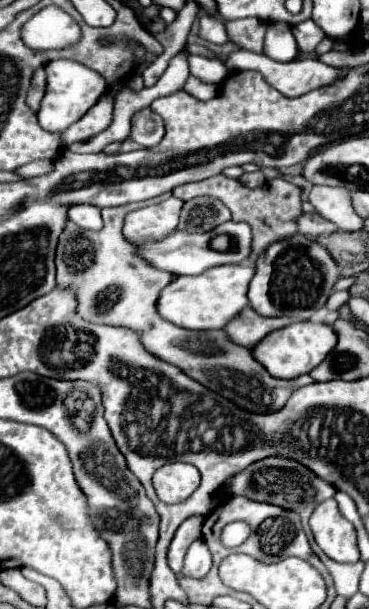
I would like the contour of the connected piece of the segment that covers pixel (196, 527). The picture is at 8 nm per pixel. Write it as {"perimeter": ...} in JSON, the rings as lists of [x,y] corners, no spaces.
{"perimeter":[[[191,516],[187,518],[175,532],[175,538],[169,546],[169,554],[167,554],[167,560],[169,560],[169,566],[175,574],[179,574],[181,570],[181,564],[183,564],[183,558],[189,550],[189,546],[201,537],[201,529],[203,526],[203,518],[201,516]]]}

